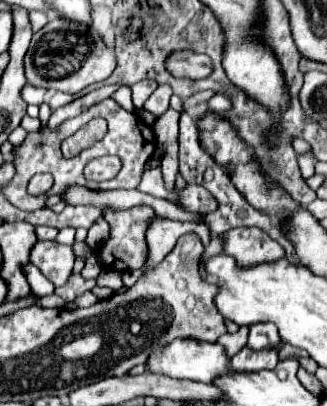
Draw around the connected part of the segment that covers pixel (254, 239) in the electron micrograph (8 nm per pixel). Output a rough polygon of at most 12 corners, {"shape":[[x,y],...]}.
{"shape":[[258,228],[226,232],[240,266],[274,262],[284,248]]}

